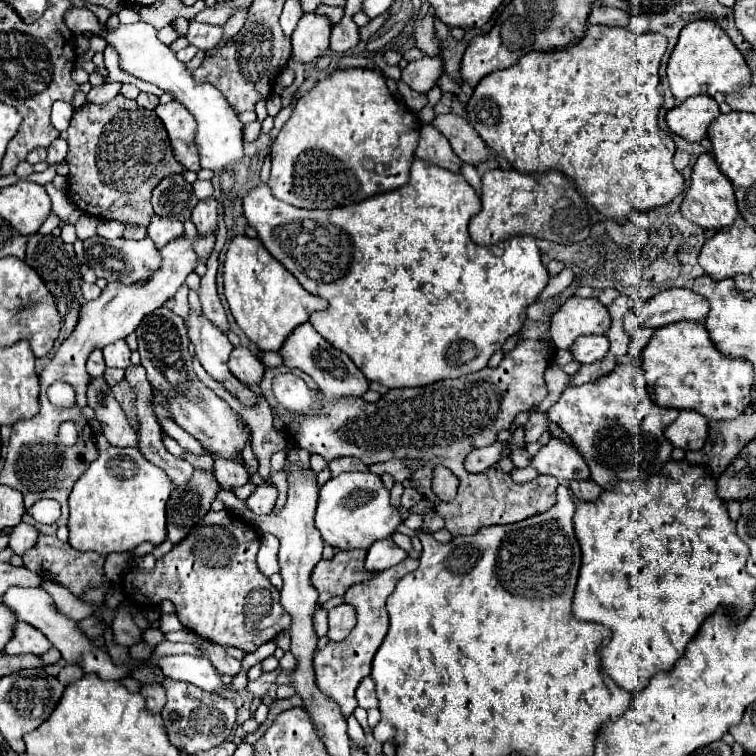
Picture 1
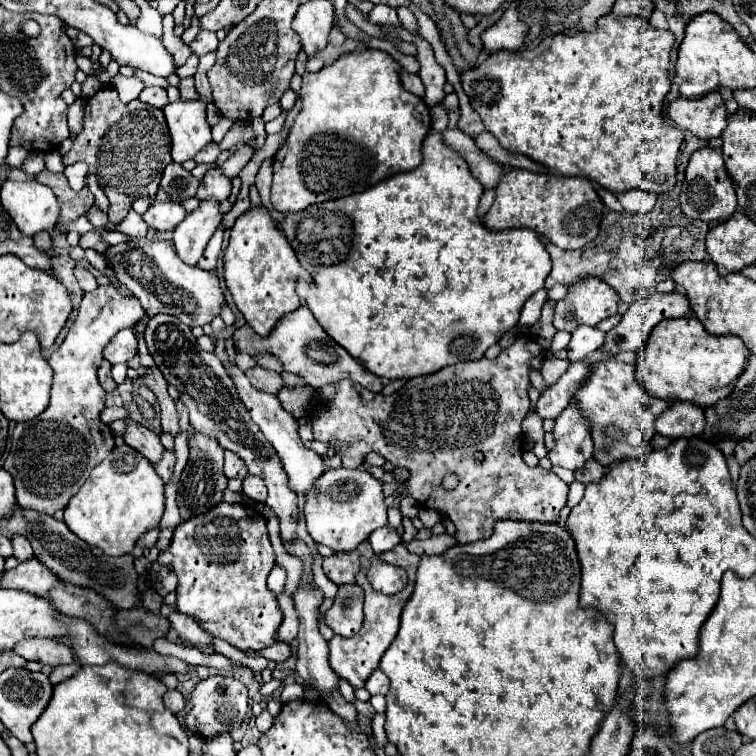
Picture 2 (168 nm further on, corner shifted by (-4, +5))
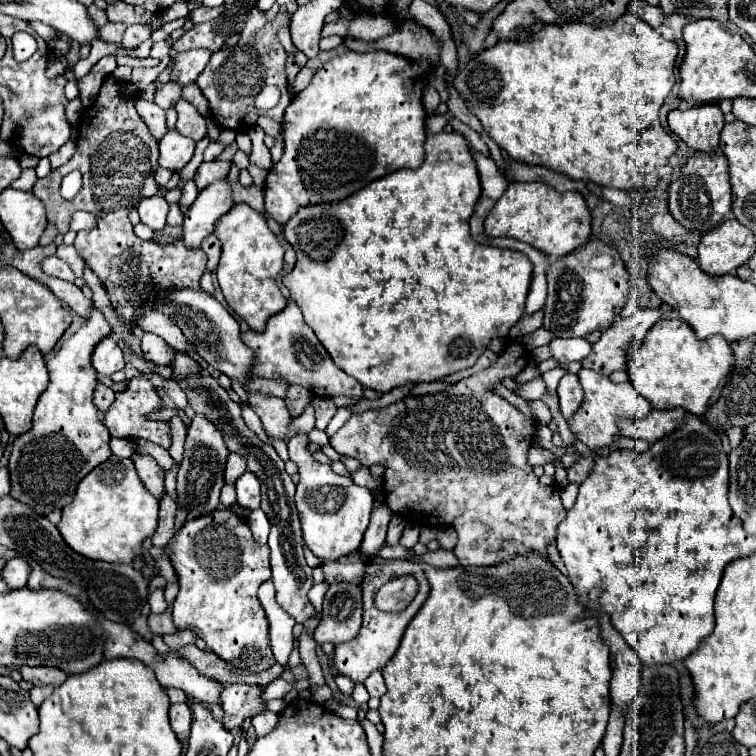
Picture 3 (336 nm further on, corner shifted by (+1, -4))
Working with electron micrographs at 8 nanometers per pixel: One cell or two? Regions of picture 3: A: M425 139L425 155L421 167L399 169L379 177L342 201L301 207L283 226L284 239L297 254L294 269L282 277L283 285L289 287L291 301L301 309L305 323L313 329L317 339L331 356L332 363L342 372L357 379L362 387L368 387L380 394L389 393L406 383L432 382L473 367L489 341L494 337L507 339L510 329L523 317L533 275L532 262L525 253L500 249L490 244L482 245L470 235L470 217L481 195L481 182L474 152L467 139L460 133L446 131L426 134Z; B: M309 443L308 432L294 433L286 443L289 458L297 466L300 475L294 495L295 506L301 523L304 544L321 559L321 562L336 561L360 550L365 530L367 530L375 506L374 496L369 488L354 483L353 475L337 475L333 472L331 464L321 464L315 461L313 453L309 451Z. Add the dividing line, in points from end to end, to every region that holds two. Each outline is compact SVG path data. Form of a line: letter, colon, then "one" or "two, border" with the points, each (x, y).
A: one
B: one

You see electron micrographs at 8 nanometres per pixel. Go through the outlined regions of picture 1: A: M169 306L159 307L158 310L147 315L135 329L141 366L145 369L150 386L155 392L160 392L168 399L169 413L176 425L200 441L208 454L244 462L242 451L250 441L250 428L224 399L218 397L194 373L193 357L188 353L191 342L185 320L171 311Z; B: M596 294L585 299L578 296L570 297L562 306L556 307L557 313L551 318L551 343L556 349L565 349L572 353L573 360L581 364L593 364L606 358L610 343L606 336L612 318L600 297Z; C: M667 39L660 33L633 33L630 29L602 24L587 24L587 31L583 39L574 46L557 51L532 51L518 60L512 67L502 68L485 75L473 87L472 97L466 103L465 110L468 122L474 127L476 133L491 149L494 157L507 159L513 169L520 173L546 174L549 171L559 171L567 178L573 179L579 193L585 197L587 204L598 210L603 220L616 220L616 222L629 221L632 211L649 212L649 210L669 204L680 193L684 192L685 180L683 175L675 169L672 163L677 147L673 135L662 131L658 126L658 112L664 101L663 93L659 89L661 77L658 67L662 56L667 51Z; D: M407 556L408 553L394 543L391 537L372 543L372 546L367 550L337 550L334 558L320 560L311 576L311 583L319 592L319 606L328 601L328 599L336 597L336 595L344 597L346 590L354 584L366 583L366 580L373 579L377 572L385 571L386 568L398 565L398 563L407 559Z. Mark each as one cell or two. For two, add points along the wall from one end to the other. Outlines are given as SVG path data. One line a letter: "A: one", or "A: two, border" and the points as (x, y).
A: one
B: two, border (604, 334), (582, 334), (569, 348)
C: one
D: two, border (367, 550), (364, 565), (368, 570), (376, 572)

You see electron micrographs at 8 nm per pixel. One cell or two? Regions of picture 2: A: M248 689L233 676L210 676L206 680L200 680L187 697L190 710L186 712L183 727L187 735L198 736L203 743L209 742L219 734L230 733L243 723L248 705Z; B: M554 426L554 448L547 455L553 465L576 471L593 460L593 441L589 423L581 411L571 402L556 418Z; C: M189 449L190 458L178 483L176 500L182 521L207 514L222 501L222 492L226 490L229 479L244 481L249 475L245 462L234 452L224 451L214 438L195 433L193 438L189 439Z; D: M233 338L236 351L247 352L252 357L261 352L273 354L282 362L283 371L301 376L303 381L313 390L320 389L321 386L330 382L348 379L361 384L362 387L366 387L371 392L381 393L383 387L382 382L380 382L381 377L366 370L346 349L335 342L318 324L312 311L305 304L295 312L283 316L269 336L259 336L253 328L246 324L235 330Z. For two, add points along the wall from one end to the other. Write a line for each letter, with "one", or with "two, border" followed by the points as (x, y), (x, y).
A: one
B: one
C: two, border (225, 451), (223, 453), (222, 470), (228, 479)
D: one

